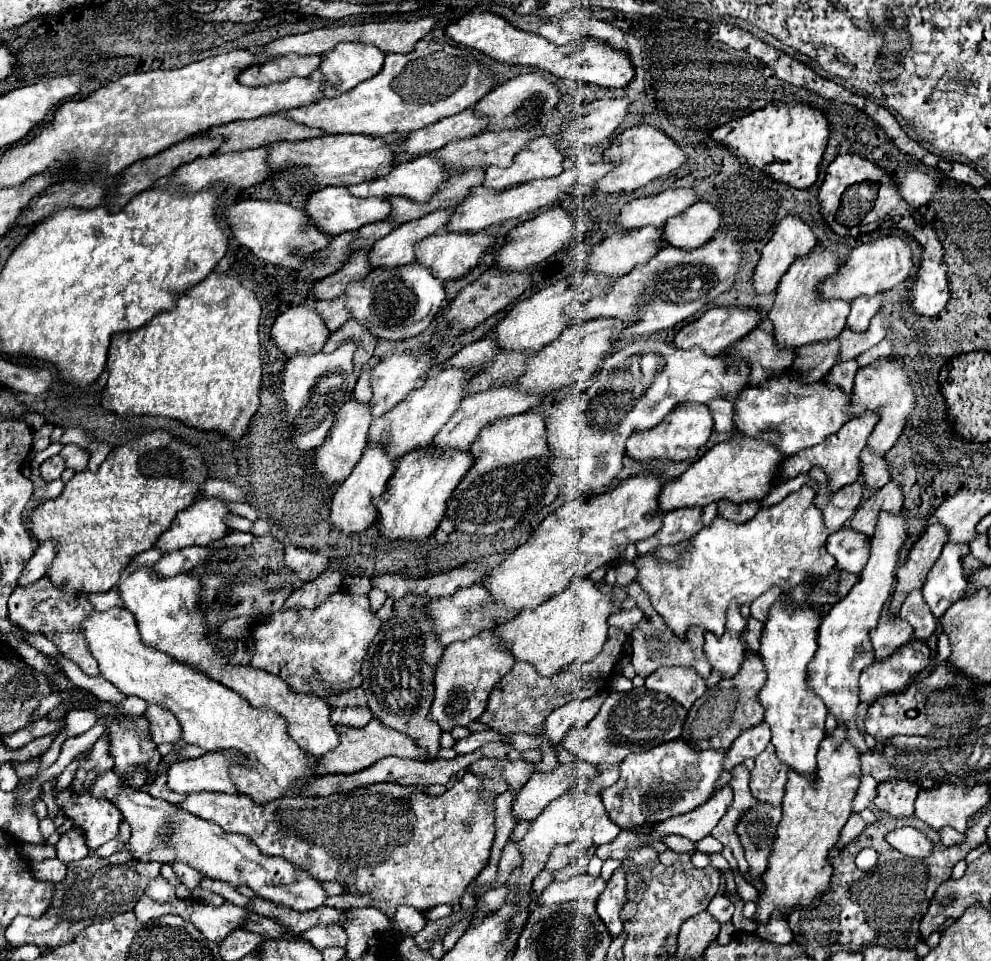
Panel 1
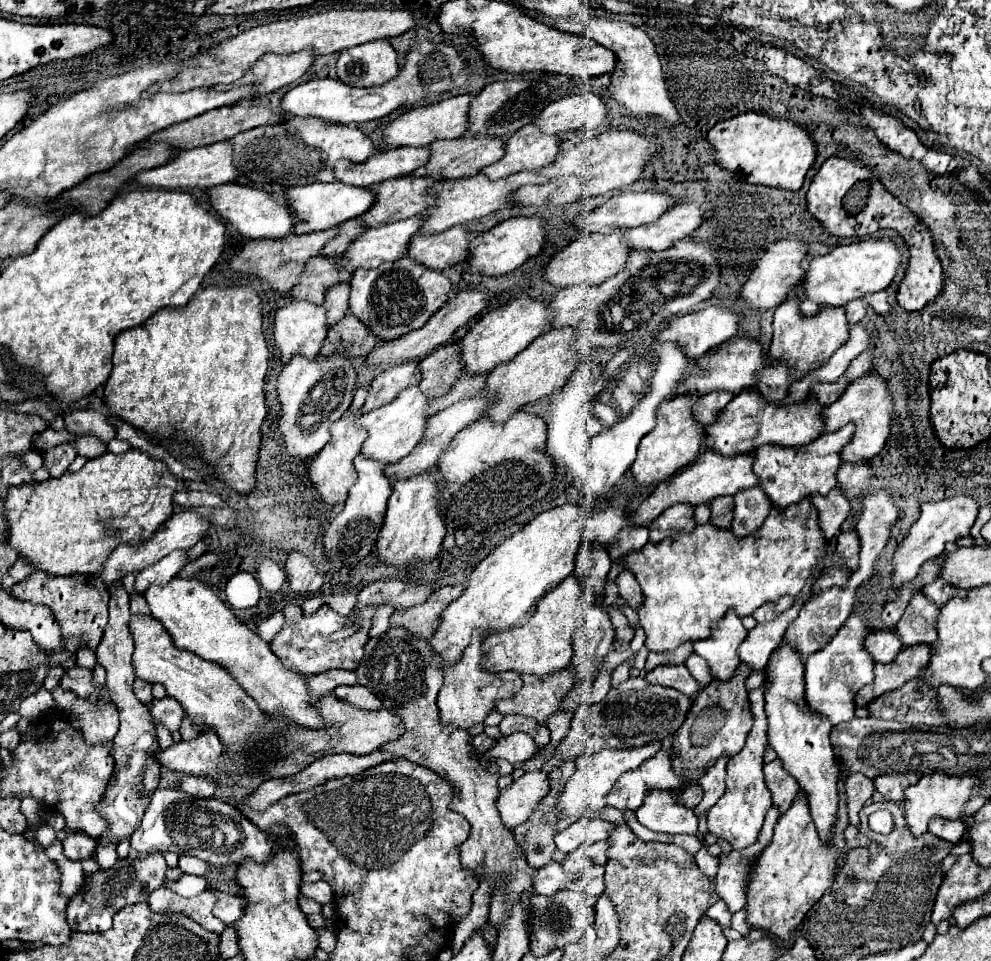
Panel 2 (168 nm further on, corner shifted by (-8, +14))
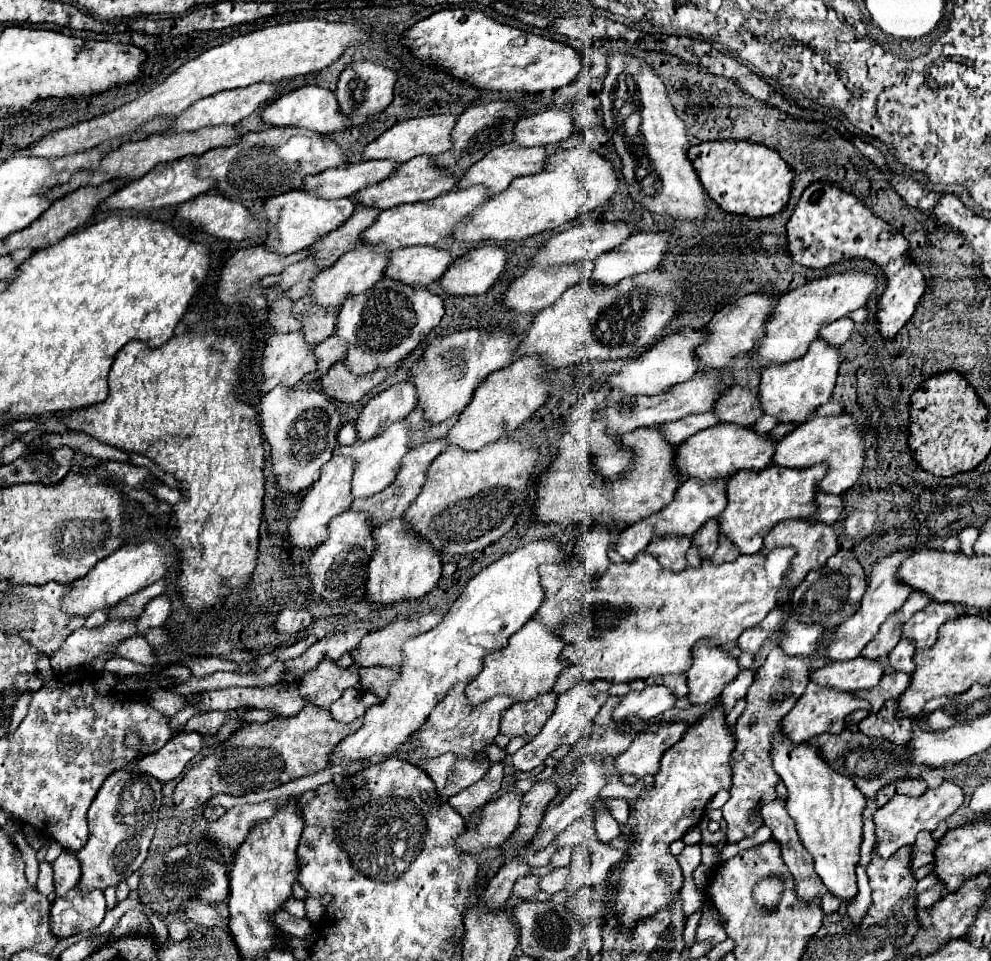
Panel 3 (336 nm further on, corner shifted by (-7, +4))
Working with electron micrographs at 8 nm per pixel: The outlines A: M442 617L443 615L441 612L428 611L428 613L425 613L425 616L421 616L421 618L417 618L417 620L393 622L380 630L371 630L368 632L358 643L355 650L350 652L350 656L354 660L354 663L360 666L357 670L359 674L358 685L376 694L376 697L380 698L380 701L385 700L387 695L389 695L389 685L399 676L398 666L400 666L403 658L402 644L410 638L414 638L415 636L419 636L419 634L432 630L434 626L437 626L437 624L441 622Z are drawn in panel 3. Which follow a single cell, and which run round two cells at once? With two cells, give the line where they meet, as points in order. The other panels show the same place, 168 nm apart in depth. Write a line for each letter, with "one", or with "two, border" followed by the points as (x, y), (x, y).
A: two, border (360, 667), (372, 665), (397, 667)

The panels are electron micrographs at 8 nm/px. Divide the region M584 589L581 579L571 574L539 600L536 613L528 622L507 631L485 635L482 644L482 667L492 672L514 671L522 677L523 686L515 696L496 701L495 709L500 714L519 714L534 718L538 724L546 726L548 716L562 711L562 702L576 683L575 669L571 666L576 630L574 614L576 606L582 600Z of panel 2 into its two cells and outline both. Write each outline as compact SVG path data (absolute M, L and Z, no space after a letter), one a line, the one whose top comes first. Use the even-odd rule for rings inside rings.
M575 574L568 576L556 588L544 595L536 613L528 622L507 631L485 635L482 644L482 667L492 672L514 671L542 676L571 666L574 656L573 637L576 630L576 606L584 594L583 583Z
M568 666L564 670L553 672L551 674L536 676L527 673L520 673L523 686L515 696L503 698L495 703L496 711L502 715L519 714L529 718L534 718L538 724L546 726L548 716L558 711L562 711L562 702L572 688L575 687L575 669L574 666Z

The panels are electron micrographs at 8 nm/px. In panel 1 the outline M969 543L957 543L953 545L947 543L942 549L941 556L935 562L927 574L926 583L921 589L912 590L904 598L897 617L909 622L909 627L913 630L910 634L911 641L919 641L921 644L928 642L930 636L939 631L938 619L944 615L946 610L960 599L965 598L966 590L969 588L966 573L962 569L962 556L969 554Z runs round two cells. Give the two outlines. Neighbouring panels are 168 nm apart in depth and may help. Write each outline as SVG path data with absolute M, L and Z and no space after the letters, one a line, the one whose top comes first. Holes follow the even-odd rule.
M947 543L941 556L927 574L921 592L924 602L935 618L939 619L952 604L965 598L969 588L966 573L962 569L962 556L969 554L969 543Z
M921 589L909 592L904 598L897 617L909 622L909 627L913 630L910 634L911 641L926 643L930 640L930 636L939 631L938 619L930 611L928 604L924 602Z

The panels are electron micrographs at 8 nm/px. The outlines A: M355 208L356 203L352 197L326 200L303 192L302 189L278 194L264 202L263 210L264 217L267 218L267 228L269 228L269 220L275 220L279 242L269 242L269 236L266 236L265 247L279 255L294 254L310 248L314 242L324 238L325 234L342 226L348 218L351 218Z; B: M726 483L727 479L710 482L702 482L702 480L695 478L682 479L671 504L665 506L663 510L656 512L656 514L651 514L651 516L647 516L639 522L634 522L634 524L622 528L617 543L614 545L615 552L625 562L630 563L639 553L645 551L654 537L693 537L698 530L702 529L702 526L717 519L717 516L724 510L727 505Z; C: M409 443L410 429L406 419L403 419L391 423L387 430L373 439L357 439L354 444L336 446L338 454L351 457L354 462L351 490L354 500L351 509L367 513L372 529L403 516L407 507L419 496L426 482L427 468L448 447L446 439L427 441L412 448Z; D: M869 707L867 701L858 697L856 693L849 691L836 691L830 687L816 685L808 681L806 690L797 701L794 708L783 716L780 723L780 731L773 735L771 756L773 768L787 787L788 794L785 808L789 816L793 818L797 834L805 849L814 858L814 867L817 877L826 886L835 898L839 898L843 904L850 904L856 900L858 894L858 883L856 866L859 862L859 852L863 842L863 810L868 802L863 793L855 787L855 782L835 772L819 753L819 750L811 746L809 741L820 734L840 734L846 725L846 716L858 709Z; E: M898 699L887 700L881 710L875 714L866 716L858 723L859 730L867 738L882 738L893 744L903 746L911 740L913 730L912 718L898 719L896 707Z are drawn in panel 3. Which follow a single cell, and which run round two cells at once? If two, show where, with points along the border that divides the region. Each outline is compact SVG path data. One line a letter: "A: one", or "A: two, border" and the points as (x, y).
A: one
B: one
C: two, border (411, 448), (401, 459), (397, 473), (389, 485), (367, 497), (354, 499)
D: two, border (778, 732), (782, 733), (794, 744), (803, 741), (808, 742)
E: one

